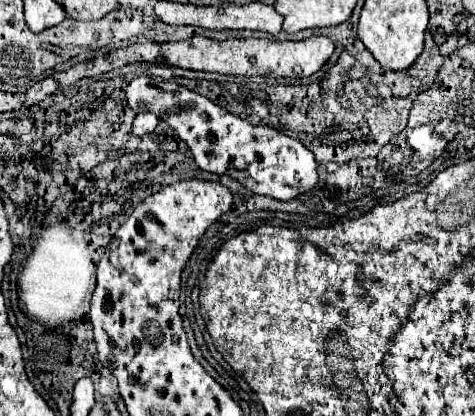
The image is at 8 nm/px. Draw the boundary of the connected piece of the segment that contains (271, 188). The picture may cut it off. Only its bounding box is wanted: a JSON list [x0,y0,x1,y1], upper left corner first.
[125,76,317,200]

